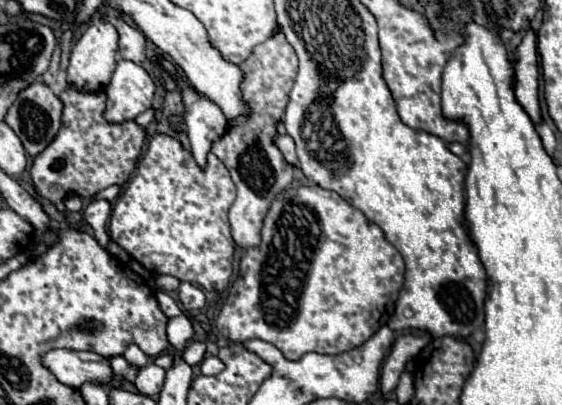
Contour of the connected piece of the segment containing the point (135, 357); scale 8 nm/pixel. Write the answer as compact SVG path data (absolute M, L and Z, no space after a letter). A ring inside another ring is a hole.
M130 344L128 350L124 352L124 358L132 364L138 364L138 366L146 366L148 364L148 356L136 346L136 344Z

